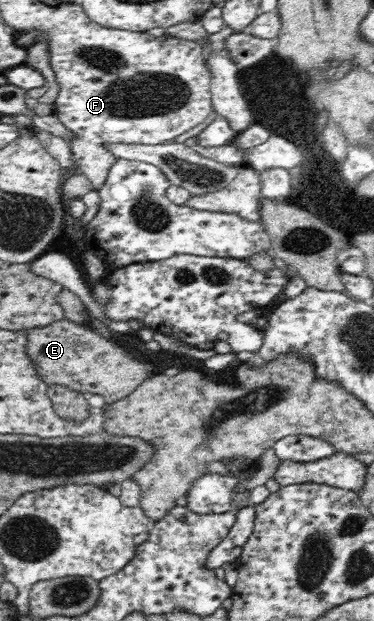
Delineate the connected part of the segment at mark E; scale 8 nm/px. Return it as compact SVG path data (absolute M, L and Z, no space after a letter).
M66 318L52 322L48 326L29 329L26 331L26 337L26 353L32 359L44 383L62 385L84 394L102 395L103 415L108 406L132 394L144 379L154 374L152 363L132 358L134 356L124 351L116 341L108 340L88 326L71 322Z

